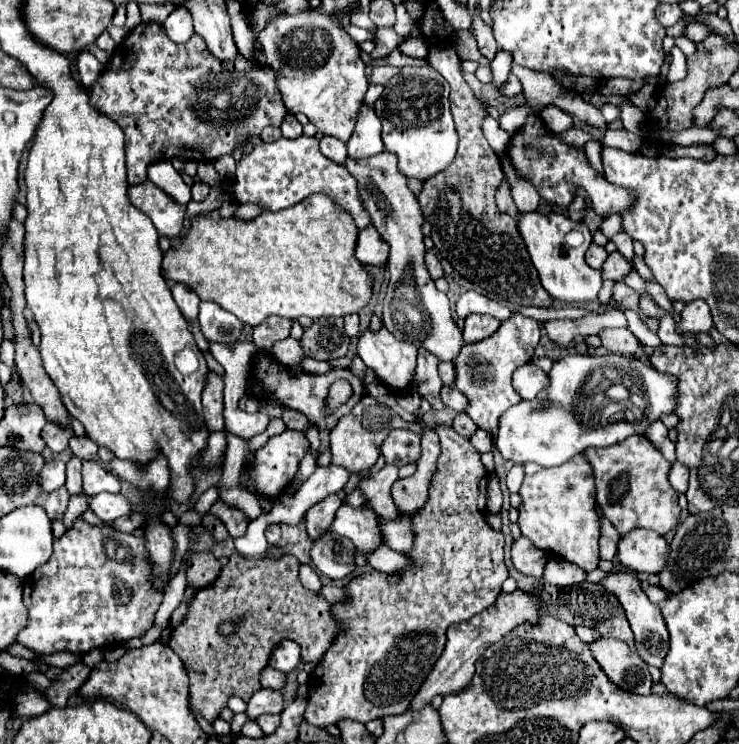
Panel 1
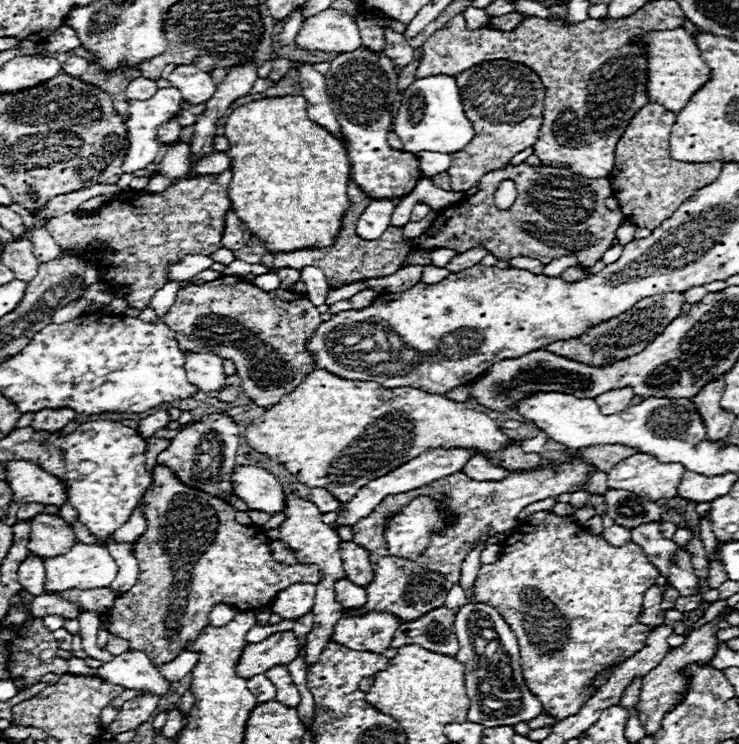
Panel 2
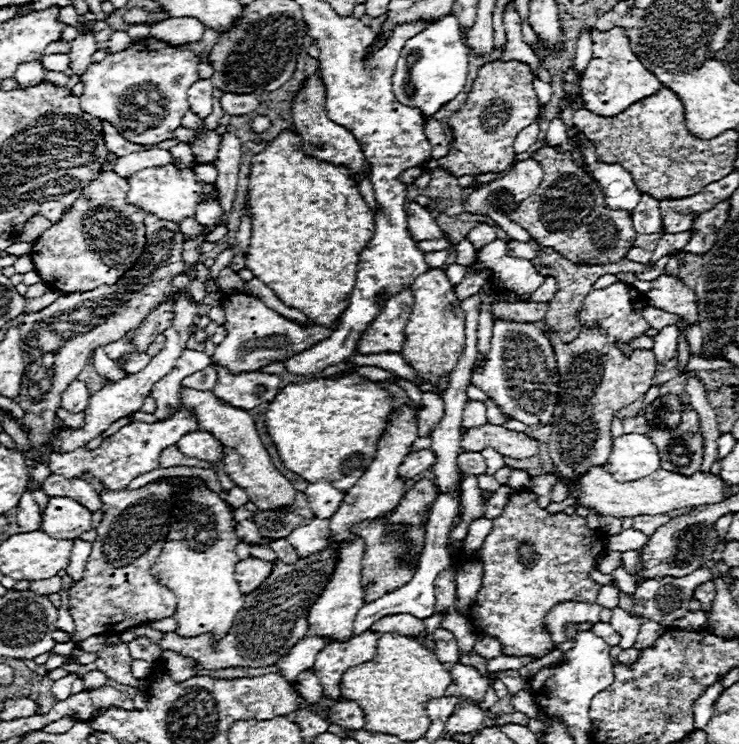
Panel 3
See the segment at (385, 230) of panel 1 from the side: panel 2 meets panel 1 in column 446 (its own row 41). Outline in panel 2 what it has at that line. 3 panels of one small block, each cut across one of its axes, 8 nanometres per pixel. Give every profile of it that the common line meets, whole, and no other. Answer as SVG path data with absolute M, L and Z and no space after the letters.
M328 8L312 18L308 18L296 42L306 50L324 50L324 52L354 52L360 44L360 30L356 20L342 12Z

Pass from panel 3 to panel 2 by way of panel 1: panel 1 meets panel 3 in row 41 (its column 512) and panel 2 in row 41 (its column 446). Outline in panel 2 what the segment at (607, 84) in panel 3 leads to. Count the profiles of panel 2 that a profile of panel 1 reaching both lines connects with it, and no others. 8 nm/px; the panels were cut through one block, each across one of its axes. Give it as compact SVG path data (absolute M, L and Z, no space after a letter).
M684 28L647 32L635 37L632 43L639 40L648 55L646 92L650 92L650 100L662 104L666 110L680 112L692 94L710 78L710 68L700 58L696 40Z

